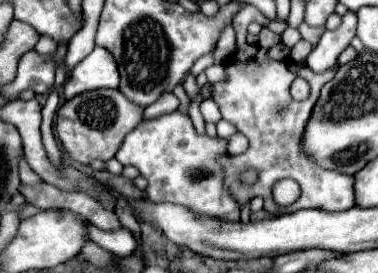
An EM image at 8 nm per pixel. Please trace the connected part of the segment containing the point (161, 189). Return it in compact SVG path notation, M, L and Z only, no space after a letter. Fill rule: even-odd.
M181 112L163 114L143 120L125 138L115 158L123 166L135 166L147 180L147 198L151 202L183 204L199 214L219 216L221 220L239 220L239 202L223 184L223 168L219 158L227 154L227 140L197 134L191 118Z

